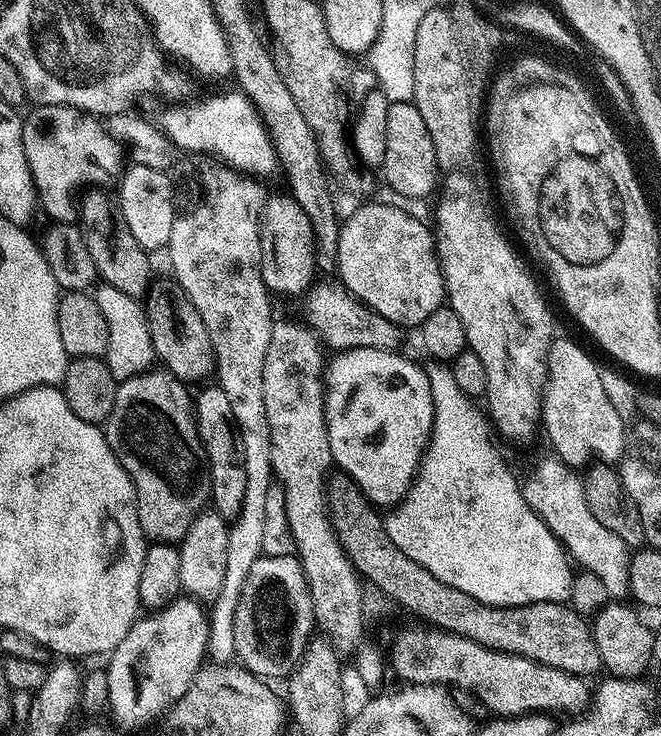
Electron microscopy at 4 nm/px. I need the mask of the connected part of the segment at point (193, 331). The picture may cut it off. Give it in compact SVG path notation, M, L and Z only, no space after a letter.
M173 279L155 281L147 291L144 298L147 322L150 326L151 341L154 343L154 350L157 361L167 371L190 384L192 380L200 379L207 371L213 369L212 343L206 333L205 323L202 322L198 310L182 290L180 284Z

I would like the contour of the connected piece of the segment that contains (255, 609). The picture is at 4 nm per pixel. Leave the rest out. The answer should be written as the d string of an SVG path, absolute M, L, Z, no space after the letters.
M261 554L250 566L238 611L234 613L236 660L254 675L287 677L314 635L312 599L300 561L295 555Z

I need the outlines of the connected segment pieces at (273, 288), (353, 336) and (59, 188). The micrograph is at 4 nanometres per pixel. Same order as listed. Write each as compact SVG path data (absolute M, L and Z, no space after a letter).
M269 195L264 201L264 213L260 216L260 278L269 293L280 296L296 296L307 293L313 287L312 276L317 273L314 262L314 234L310 218L291 197Z
M333 282L320 287L317 285L307 293L306 299L308 299L307 321L321 341L336 352L355 348L395 352L401 347L399 344L406 336L405 329L400 325L390 322L390 318L382 318L382 314L365 307L355 297L349 295L348 289L339 283Z
M41 104L31 110L33 112L22 120L22 146L26 150L26 162L30 166L39 207L49 216L49 221L73 223L78 216L76 187L87 180L98 179L104 167L119 169L121 147L97 117L77 108L65 104Z

